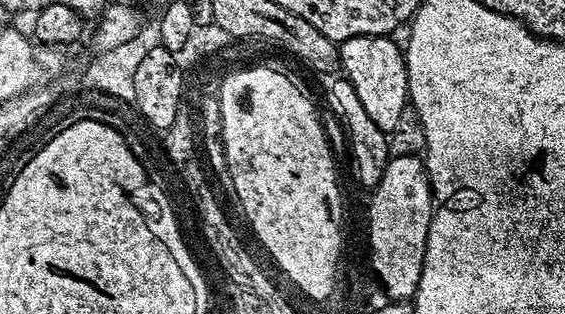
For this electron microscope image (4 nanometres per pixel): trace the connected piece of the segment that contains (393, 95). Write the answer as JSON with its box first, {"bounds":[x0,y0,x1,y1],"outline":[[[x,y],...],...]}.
{"bounds":[340,36,410,131],"outline":[[[356,36],[340,43],[340,70],[346,79],[356,88],[356,97],[360,105],[366,109],[368,116],[376,124],[376,128],[389,131],[395,127],[401,113],[408,105],[410,97],[410,85],[408,84],[408,72],[406,71],[406,56],[401,45],[394,43],[390,36]]]}

